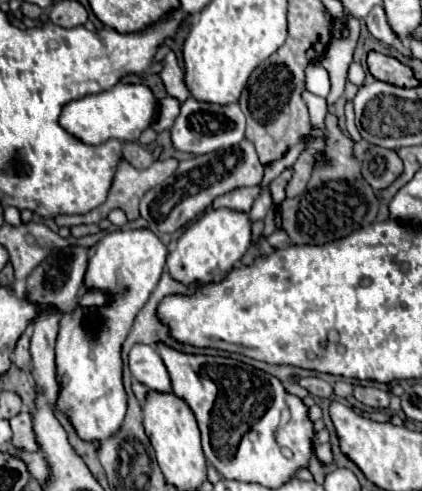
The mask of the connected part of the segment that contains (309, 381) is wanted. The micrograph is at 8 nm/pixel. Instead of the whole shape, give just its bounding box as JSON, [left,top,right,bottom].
[297,376,333,398]

